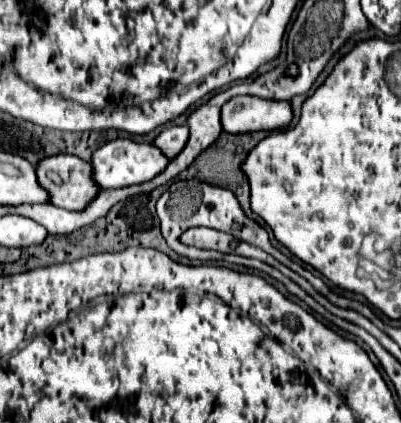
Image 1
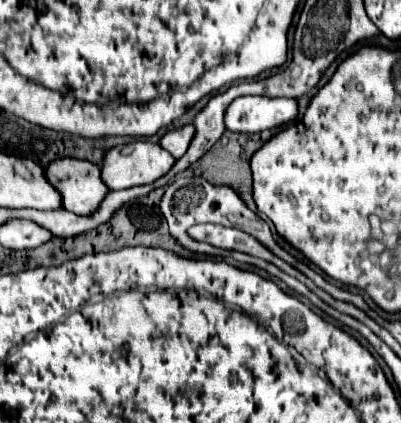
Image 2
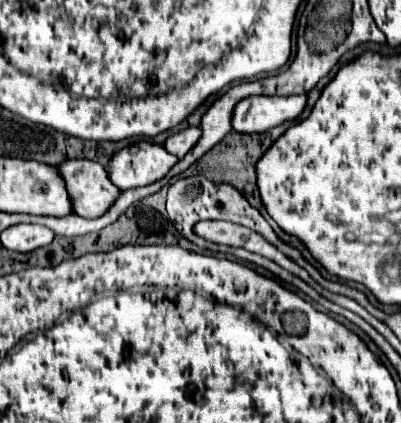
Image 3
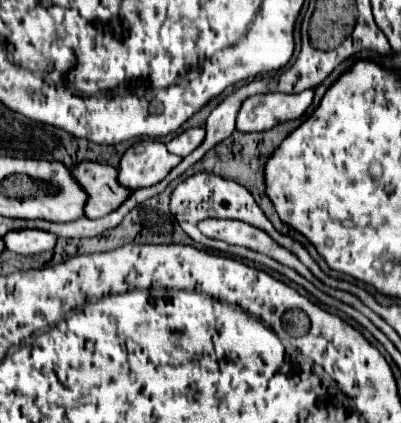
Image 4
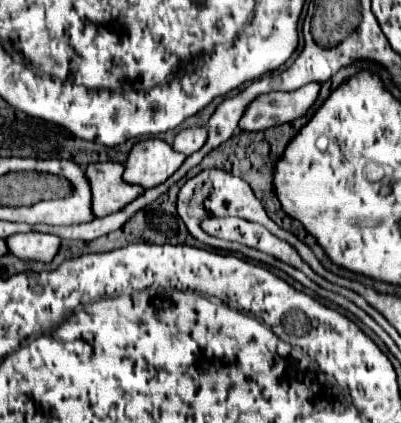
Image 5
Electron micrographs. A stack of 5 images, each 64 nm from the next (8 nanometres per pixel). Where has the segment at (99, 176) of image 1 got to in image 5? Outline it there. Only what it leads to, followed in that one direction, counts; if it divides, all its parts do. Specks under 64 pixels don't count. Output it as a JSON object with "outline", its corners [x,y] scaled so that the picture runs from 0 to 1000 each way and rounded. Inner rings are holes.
{"outline":[[[364,326],[334,340],[314,383],[309,426],[359,444],[384,444],[419,426],[459,378],[464,369],[434,359],[414,331]]]}

